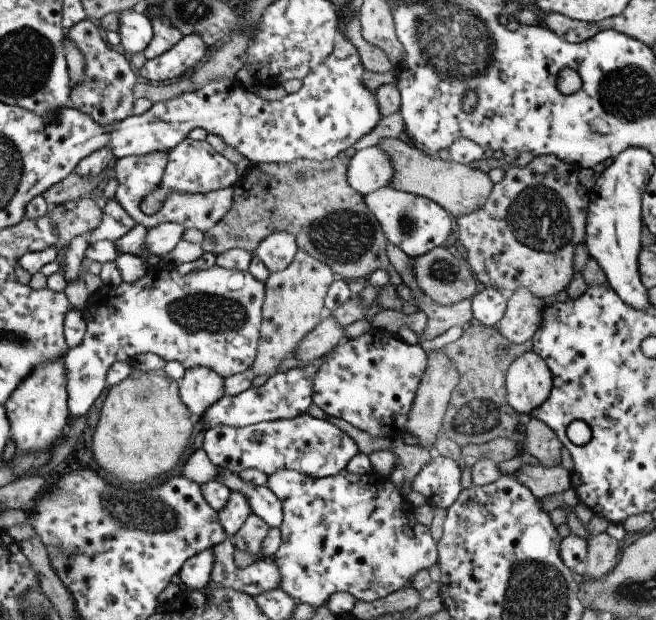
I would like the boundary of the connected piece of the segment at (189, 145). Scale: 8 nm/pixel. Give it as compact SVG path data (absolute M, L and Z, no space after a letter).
M190 137L184 138L182 142L179 142L170 152L168 152L167 162L163 170L163 174L160 181L160 186L155 191L148 193L145 199L139 204L142 212L145 215L156 214L161 208L162 203L167 198L167 195L173 191L174 193L207 193L210 191L225 189L232 187L233 184L239 179L239 174L236 170L236 165L230 162L227 158L224 158L218 151L215 151L208 141L195 141Z

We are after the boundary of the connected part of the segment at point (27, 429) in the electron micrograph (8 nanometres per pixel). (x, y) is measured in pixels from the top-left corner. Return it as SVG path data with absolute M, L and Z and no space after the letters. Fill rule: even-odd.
M63 358L33 366L30 374L13 390L4 402L17 452L46 450L64 433L69 422L67 407L67 376Z

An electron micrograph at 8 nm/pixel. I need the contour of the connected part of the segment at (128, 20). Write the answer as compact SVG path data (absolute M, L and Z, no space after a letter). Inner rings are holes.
M126 9L119 14L119 29L122 48L126 55L143 52L153 37L153 28L150 19L139 9Z

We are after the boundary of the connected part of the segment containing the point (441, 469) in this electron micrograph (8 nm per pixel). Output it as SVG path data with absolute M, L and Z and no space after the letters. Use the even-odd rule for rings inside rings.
M435 455L412 479L411 488L425 496L432 506L447 509L462 492L460 473L455 460Z

